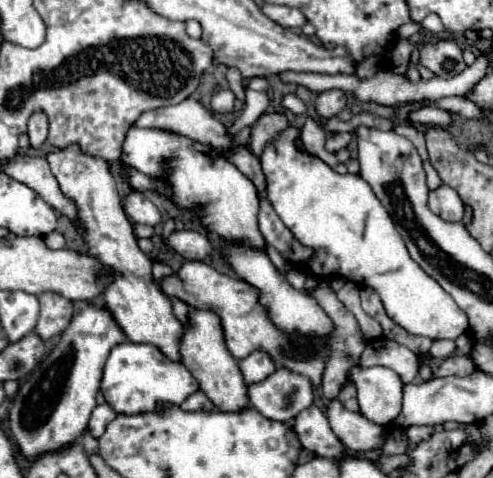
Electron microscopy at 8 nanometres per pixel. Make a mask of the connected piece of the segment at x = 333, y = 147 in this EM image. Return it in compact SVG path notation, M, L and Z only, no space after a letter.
M344 132L344 134L332 134L328 140L326 140L326 150L328 152L338 152L342 148L346 148L346 144L352 140L352 134Z

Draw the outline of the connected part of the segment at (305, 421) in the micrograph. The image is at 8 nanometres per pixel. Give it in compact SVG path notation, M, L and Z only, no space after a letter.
M310 406L310 408L302 410L294 418L292 428L304 448L316 452L318 456L328 456L328 458L340 460L344 446L342 446L342 442L338 442L338 438L330 430L330 424L326 422L326 416L320 408Z

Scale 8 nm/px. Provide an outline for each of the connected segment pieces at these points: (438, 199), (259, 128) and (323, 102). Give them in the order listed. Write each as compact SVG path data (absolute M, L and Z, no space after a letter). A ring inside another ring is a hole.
M446 184L432 190L428 196L428 208L446 222L460 222L464 216L464 204L458 192Z
M270 112L270 114L262 114L252 126L250 126L250 152L254 156L260 156L266 142L272 140L278 132L282 132L288 126L288 120L284 116L284 112Z
M326 90L316 98L316 114L320 118L332 118L346 106L346 94L342 90Z

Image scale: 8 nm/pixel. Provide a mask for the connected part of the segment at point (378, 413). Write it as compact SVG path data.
M354 364L348 370L348 380L358 390L360 414L374 424L388 426L402 408L402 380L384 366L364 368Z

